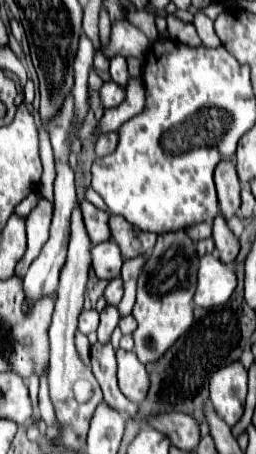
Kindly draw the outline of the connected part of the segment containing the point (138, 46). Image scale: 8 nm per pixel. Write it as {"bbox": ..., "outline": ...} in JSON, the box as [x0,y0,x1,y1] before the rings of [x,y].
{"bbox":[99,23,151,58],"outline":[[[113,23],[111,25],[111,35],[107,45],[99,45],[105,57],[115,57],[122,55],[124,57],[144,58],[148,49],[151,47],[150,40],[131,23]]]}

